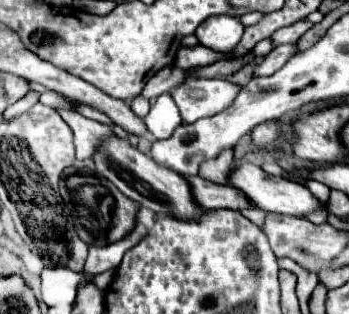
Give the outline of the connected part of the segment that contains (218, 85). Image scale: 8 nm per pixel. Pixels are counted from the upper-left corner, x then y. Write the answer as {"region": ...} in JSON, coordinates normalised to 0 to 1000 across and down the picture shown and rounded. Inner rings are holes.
{"region":[[[536,248],[519,274],[490,287],[524,389],[547,395],[587,369],[616,369],[656,344],[679,312],[691,274],[633,248]]]}

